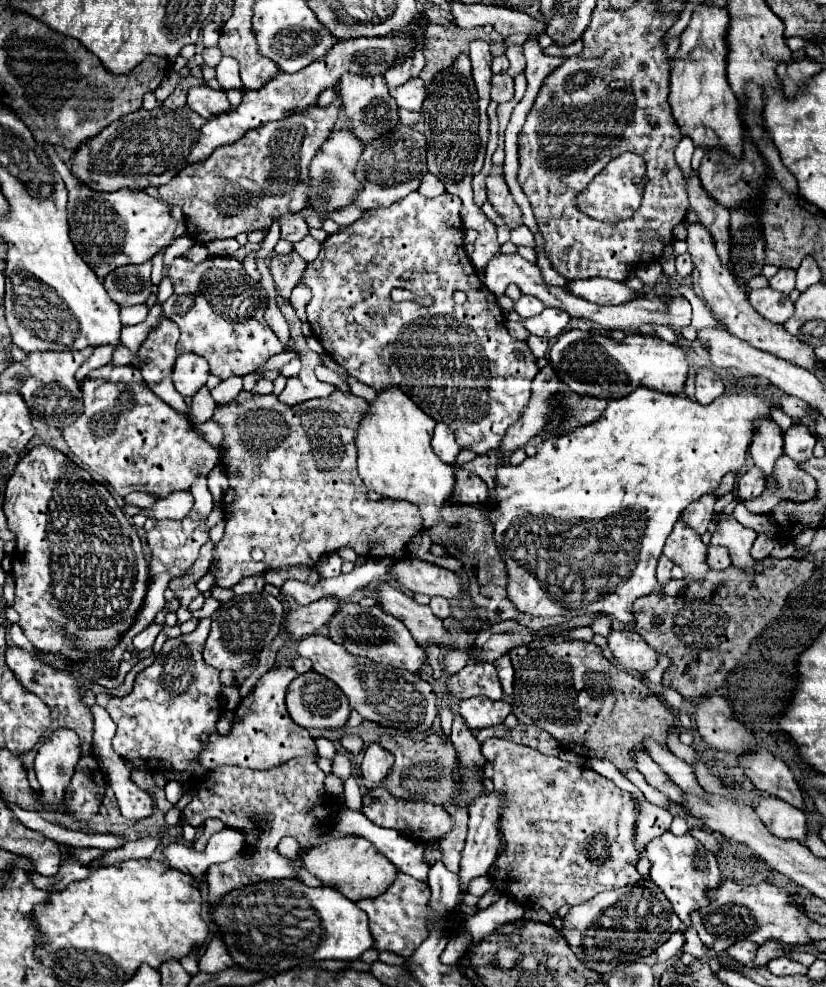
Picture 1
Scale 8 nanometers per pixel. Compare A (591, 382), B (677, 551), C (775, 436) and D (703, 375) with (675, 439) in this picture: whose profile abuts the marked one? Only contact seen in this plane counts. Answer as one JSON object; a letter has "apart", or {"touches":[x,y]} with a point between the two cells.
{"A":{"touches":[650,389]},"B":{"touches":[669,535]},"C":{"touches":[752,433]},"D":{"touches":[712,402]}}

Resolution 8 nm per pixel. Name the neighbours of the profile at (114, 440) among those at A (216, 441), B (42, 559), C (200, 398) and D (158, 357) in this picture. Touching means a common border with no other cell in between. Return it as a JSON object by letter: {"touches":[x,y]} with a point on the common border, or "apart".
{"A":{"touches":[205,440]},"B":{"touches":[89,470]},"C":{"touches":[190,420]},"D":{"touches":[158,395]}}

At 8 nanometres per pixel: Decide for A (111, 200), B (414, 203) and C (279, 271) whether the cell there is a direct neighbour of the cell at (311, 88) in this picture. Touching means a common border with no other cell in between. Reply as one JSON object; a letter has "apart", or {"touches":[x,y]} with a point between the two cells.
{"A":{"touches":[100,191]},"B":"apart","C":"apart"}

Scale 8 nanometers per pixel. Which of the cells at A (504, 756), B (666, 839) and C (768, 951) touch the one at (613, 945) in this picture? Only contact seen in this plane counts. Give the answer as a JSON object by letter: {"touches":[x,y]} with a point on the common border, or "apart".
{"A":{"touches":[607,890]},"B":{"touches":[668,901]},"C":"apart"}

